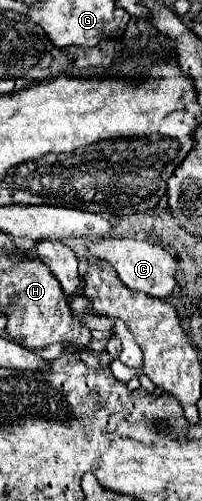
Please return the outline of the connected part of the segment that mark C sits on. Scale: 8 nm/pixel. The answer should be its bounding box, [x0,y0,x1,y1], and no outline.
[89,238,177,298]

